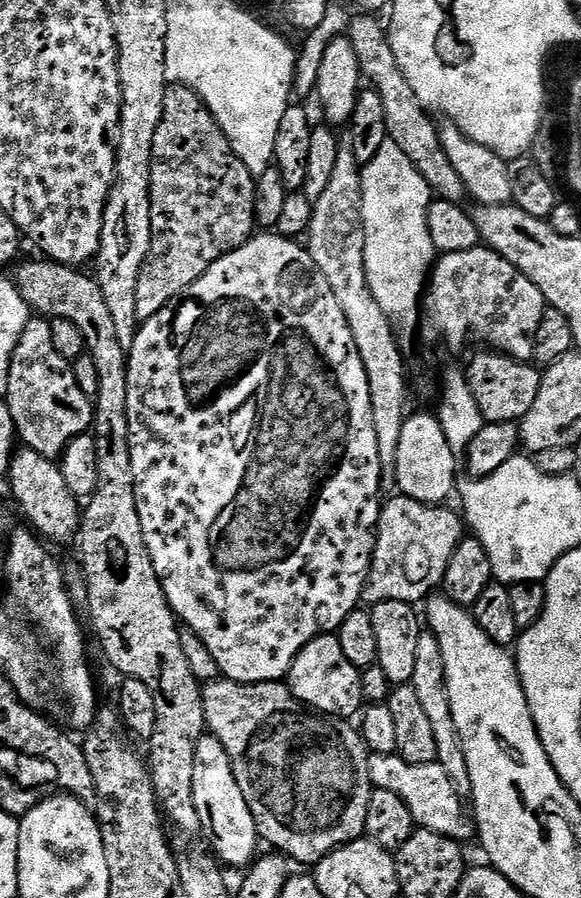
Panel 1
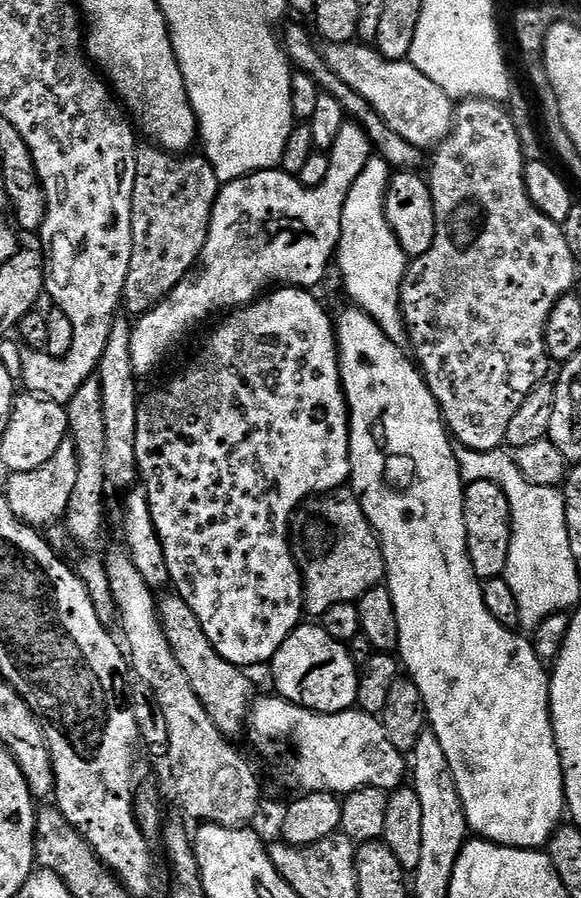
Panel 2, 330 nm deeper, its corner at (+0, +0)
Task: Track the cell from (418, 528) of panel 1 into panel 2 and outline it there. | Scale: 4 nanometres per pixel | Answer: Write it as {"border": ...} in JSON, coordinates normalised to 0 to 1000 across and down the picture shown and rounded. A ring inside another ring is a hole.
{"border":[[[558,550],[525,557],[499,580],[499,614],[516,634],[523,679],[537,688],[549,688],[577,673],[618,669],[663,645],[661,618],[633,578],[611,560],[583,561],[575,553]]]}

